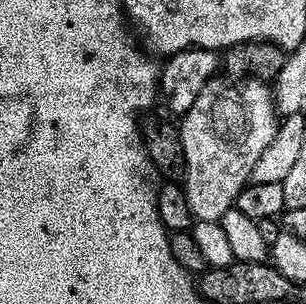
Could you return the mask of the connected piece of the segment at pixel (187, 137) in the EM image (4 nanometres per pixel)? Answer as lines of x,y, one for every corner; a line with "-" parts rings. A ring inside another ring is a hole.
221,80
209,82
204,92
196,96
196,104
192,104
192,108
180,122
180,133
186,157
184,185
188,196
188,206
192,208
195,219
200,222
221,222
222,217
229,210
237,207
238,198
250,182
252,168
256,168
256,163
260,161
260,156
264,156
268,144
276,140
280,125
274,91
265,81
242,80
237,84
226,82
221,82

